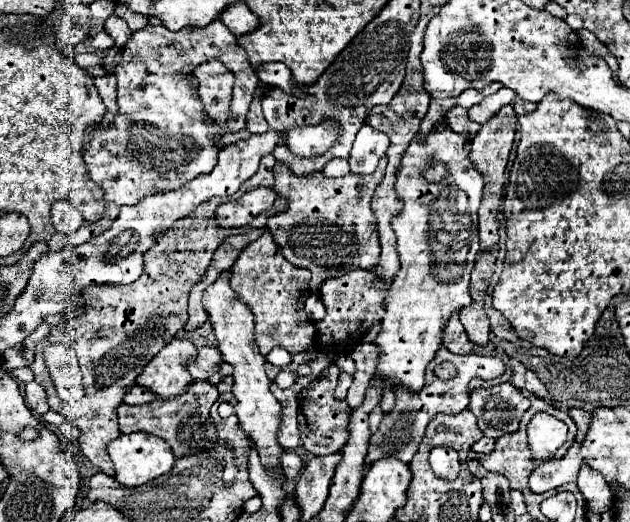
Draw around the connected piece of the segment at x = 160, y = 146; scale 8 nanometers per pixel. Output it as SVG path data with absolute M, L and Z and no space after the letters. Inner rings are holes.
M220 19L210 23L210 27L202 27L202 31L190 33L172 33L162 25L148 25L132 33L128 45L122 49L122 63L116 69L120 111L110 127L96 129L92 139L84 145L84 161L90 177L104 191L106 213L92 227L82 225L78 233L64 237L68 245L82 245L92 235L108 229L122 205L134 205L152 193L180 189L190 179L212 171L218 151L224 147L220 137L224 137L226 131L216 123L204 121L206 109L198 91L190 85L190 75L200 63L206 63L206 59L218 59L234 73L236 81L226 121L228 133L236 133L246 127L246 113L260 81L246 51Z

